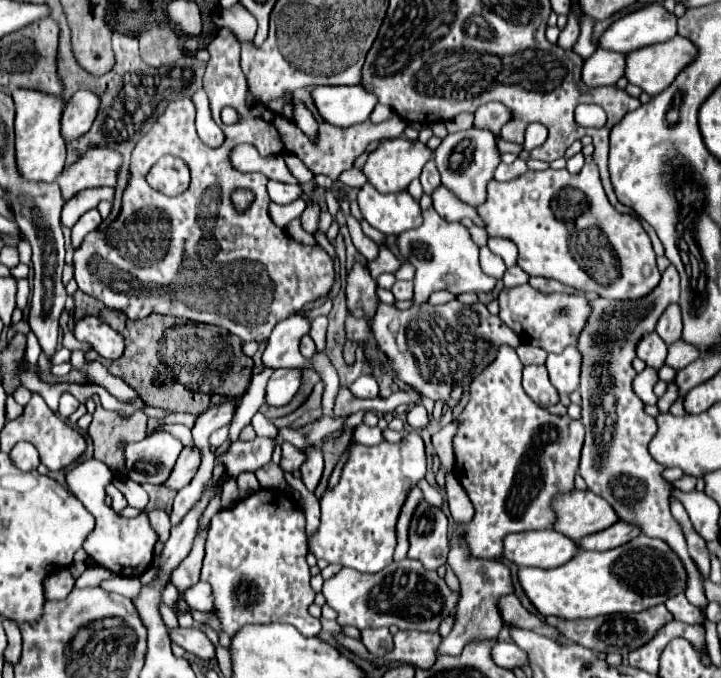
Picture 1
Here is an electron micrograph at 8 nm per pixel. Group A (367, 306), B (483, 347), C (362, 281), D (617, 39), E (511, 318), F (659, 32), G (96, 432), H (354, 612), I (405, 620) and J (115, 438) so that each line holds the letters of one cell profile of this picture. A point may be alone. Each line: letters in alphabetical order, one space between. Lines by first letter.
A C
B
D F
E
G J
H I

